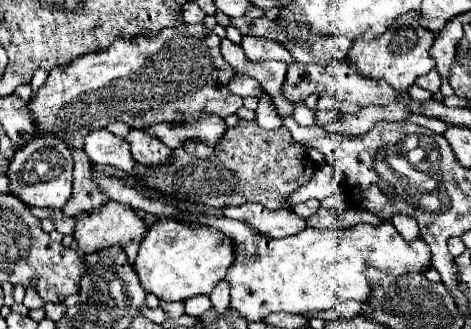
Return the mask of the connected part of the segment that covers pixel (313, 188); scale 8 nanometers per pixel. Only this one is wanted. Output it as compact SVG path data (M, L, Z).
M325 162L315 172L315 176L289 198L289 202L291 202L291 206L295 206L295 204L299 204L303 200L311 200L311 198L325 200L325 198L333 196L341 188L341 182L343 182L343 172Z

